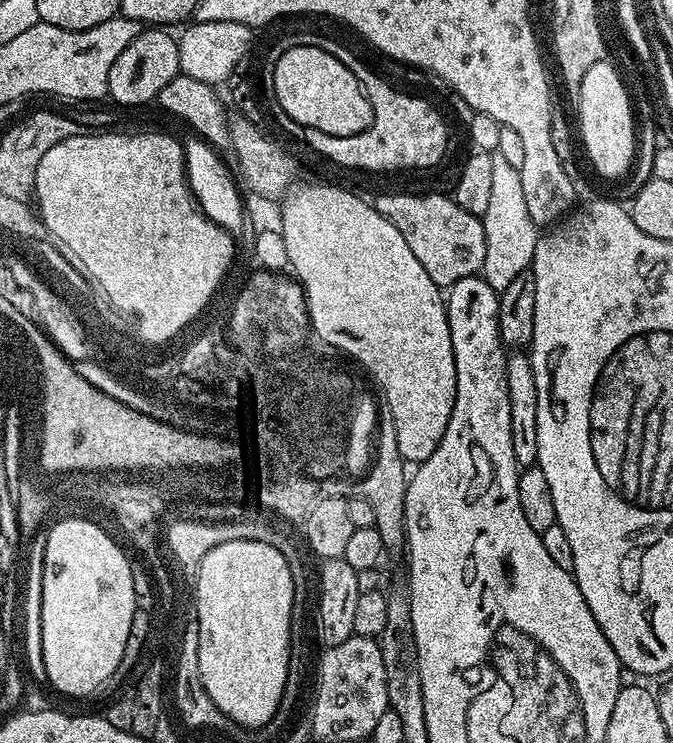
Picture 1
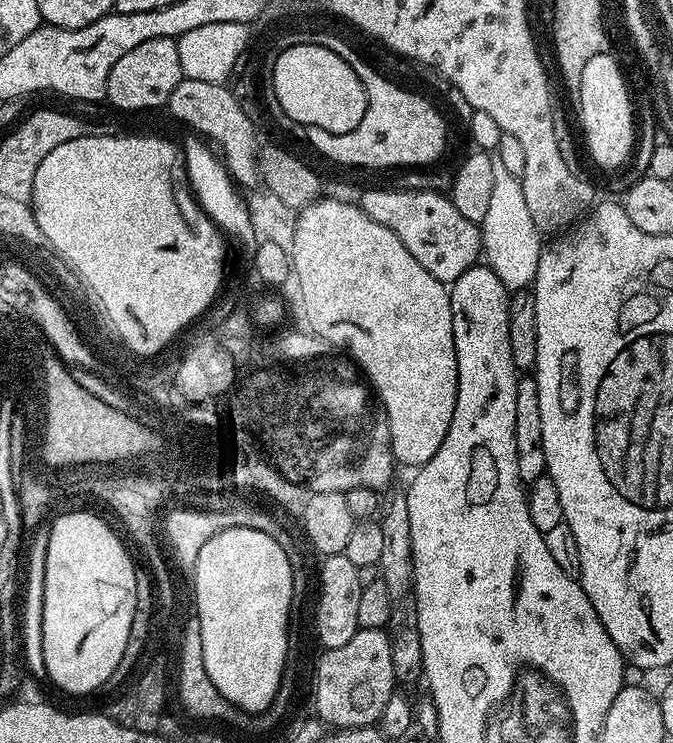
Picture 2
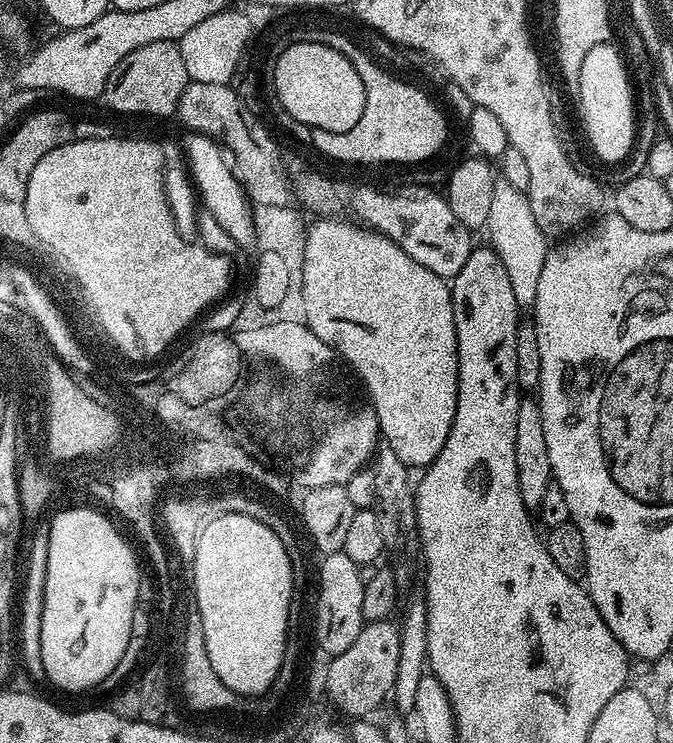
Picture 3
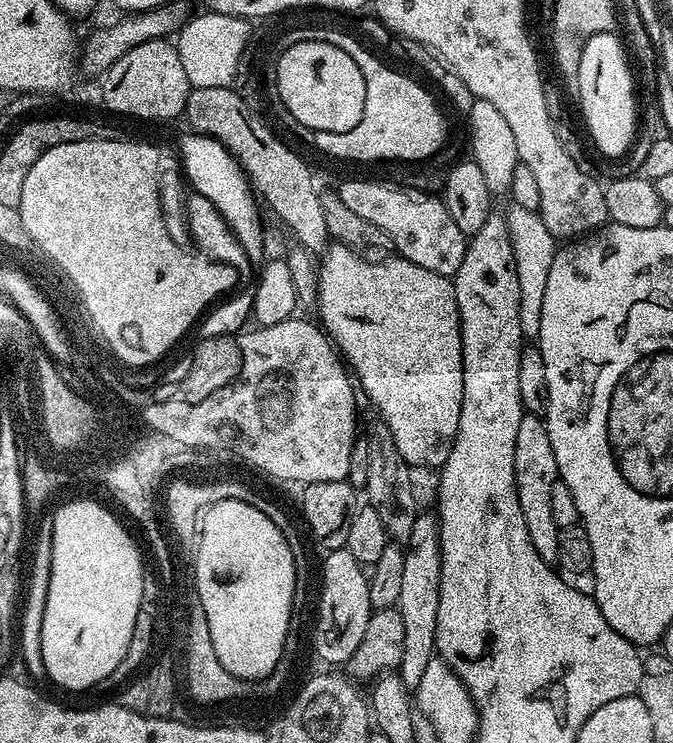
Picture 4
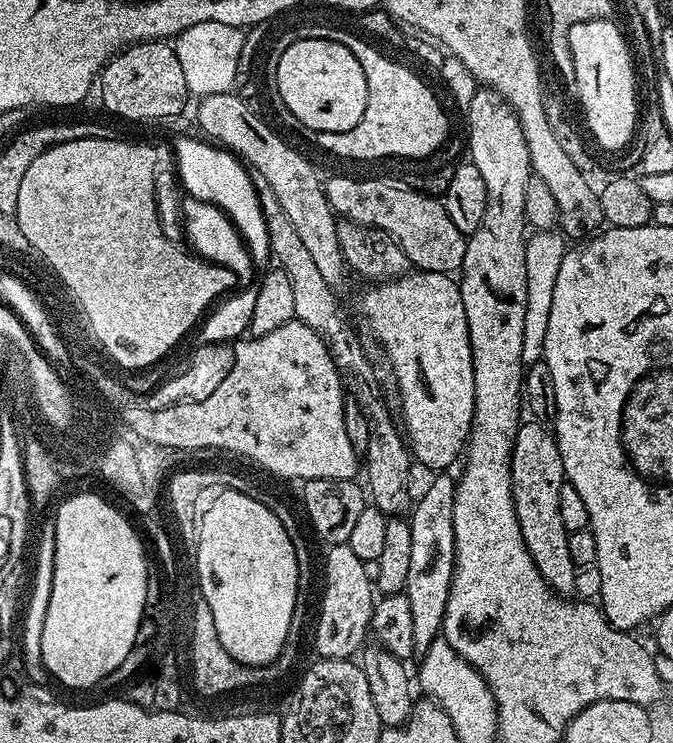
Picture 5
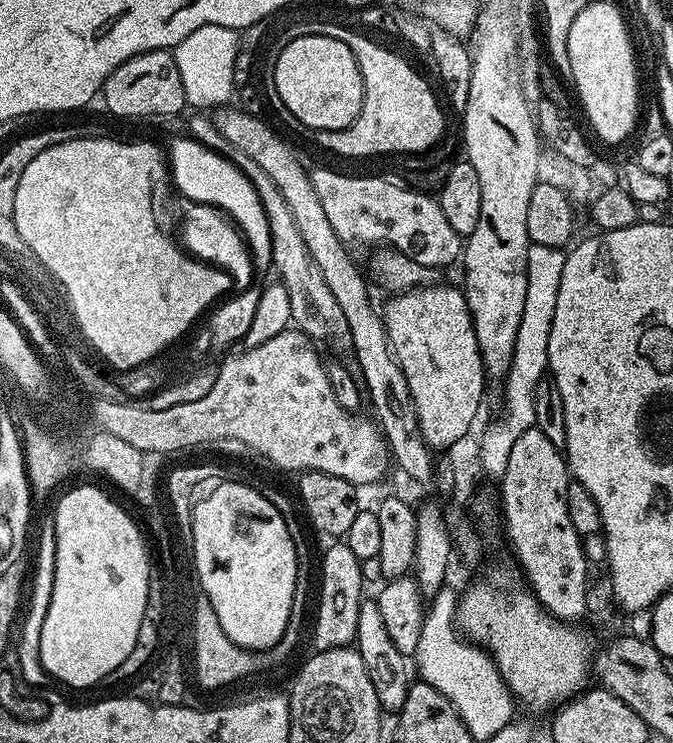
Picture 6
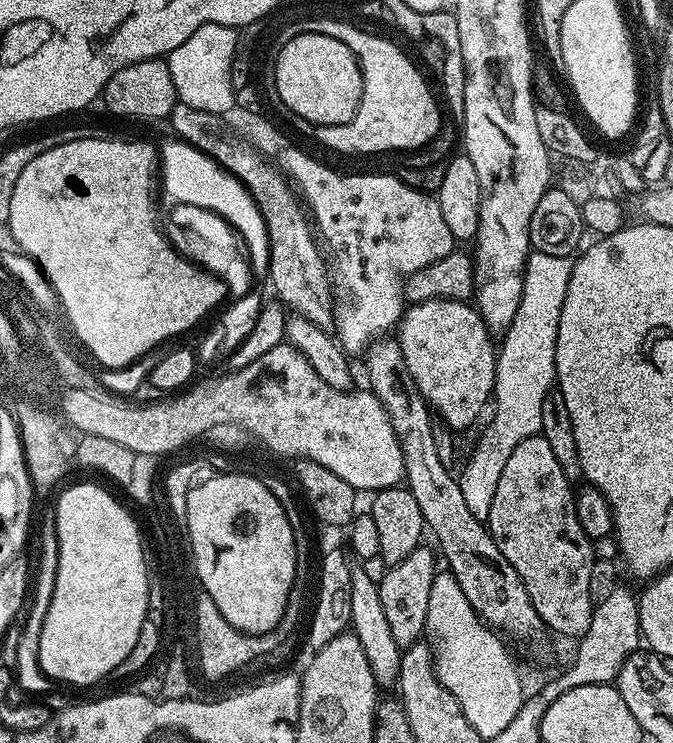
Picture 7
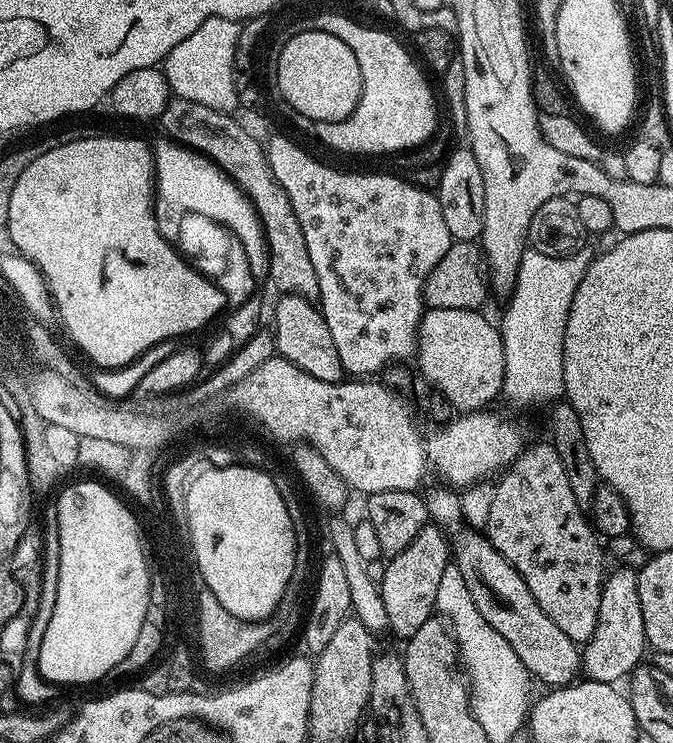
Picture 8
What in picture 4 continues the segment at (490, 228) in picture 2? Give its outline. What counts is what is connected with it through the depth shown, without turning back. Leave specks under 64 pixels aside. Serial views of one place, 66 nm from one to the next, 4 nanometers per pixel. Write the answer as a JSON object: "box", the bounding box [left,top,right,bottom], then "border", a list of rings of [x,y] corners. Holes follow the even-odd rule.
{"box":[506,204,558,338],"border":[[[512,204],[506,212],[508,237],[512,243],[512,253],[518,274],[518,318],[525,337],[536,338],[540,334],[542,322],[542,298],[546,295],[546,281],[550,275],[550,262],[558,247],[557,237],[546,230],[539,211],[531,212],[522,206]]]}

